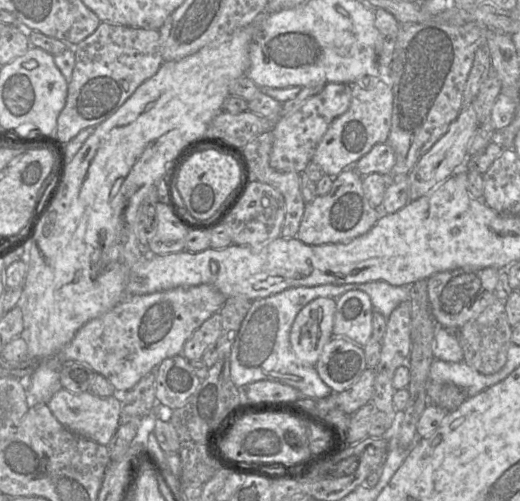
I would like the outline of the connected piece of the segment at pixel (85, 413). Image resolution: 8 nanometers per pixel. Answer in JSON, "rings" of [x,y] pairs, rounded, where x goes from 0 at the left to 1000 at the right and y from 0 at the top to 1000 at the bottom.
{"rings":[[[119,774],[98,792],[90,810],[125,854],[196,888],[212,882],[233,846],[233,804],[217,788],[190,792],[169,780],[140,784]]]}

